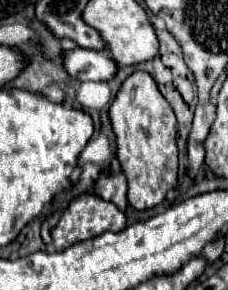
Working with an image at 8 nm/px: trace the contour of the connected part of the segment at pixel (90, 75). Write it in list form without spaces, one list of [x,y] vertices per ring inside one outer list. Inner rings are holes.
[[[81,47],[67,51],[63,63],[67,73],[79,81],[109,81],[119,71],[119,65],[109,55],[105,55],[105,51]]]

